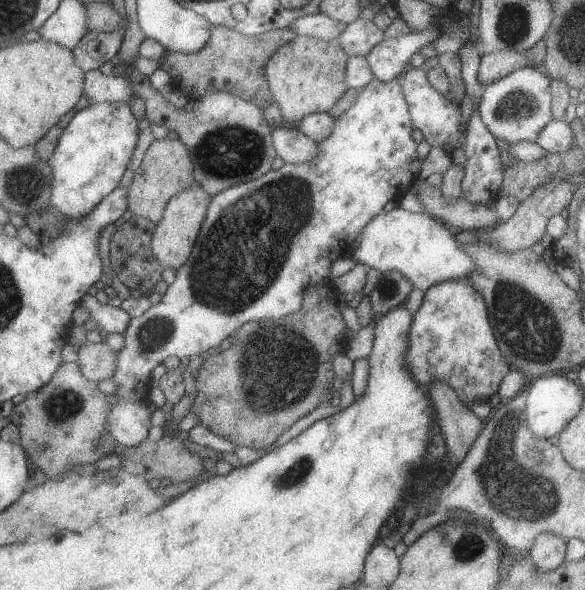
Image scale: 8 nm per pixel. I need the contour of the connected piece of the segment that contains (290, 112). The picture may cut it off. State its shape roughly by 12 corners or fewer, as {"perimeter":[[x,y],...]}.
{"perimeter":[[296,36],[264,77],[284,124],[348,90],[337,38]]}

